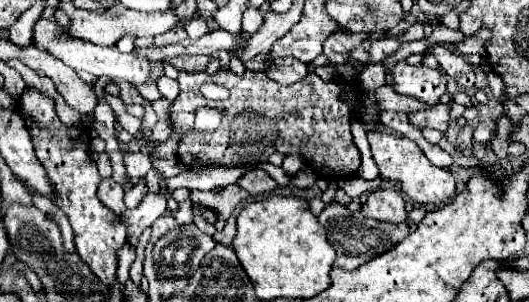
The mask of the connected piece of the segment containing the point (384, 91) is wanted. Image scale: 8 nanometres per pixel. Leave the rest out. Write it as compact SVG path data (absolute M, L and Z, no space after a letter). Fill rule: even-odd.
M388 85L378 87L374 93L376 93L376 105L382 107L382 109L400 111L400 113L406 113L406 115L426 109L426 103L422 103L422 101L418 101L418 99L414 99L414 97L400 95L400 93L396 93L392 87L388 87Z

